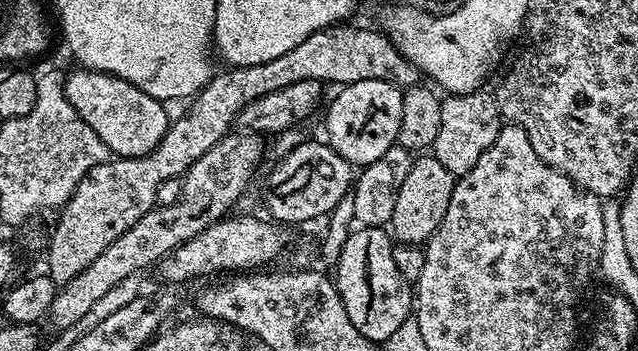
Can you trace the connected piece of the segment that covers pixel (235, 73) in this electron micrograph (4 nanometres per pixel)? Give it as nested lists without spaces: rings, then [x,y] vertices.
[[[333,25],[322,28],[318,33],[310,33],[310,37],[306,37],[306,41],[302,41],[302,45],[294,45],[294,49],[290,49],[290,53],[282,53],[282,57],[274,57],[274,61],[262,61],[258,65],[246,65],[245,67],[229,66],[224,69],[228,71],[217,70],[213,74],[212,80],[202,88],[200,94],[187,104],[187,107],[189,106],[188,115],[182,116],[181,119],[173,118],[168,132],[162,137],[160,144],[143,159],[112,157],[107,163],[94,165],[94,169],[87,171],[82,177],[82,181],[78,181],[68,202],[59,208],[60,220],[57,221],[56,227],[51,232],[51,236],[56,238],[56,251],[48,251],[52,254],[52,263],[56,263],[56,267],[60,267],[60,271],[64,271],[64,267],[68,267],[68,263],[80,263],[80,259],[84,259],[84,247],[88,247],[88,243],[100,243],[100,247],[114,245],[114,241],[118,241],[118,237],[122,237],[122,233],[126,233],[129,220],[144,214],[146,208],[151,209],[157,206],[156,194],[158,185],[162,185],[162,181],[183,177],[190,169],[190,165],[194,165],[194,161],[198,161],[198,157],[202,157],[202,153],[206,153],[206,149],[214,149],[214,145],[218,145],[218,141],[222,141],[222,137],[233,130],[232,122],[243,113],[244,107],[250,106],[251,108],[258,99],[274,93],[275,90],[284,89],[295,82],[310,78],[319,79],[322,84],[386,81],[401,89],[417,86],[421,82],[420,70],[393,47],[383,30],[367,31],[364,27],[344,26],[348,25]]]

